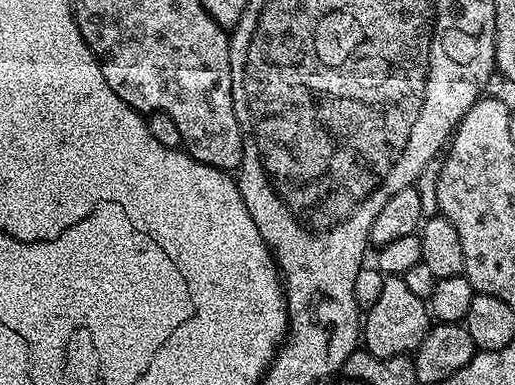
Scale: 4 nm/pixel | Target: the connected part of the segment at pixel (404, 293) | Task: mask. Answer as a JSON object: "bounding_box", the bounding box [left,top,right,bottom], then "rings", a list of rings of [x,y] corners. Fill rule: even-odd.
{"bounding_box":[361,276,433,359],"rings":[[[387,276],[385,288],[381,288],[377,304],[366,307],[365,317],[361,322],[361,342],[368,353],[379,359],[411,356],[421,344],[421,340],[425,340],[432,325],[433,319],[425,299],[414,294],[405,285],[402,276]]]}

